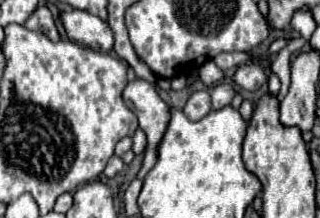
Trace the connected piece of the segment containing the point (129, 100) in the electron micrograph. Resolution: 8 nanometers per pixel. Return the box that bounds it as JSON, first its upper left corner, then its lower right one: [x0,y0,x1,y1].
[122,79,170,179]

